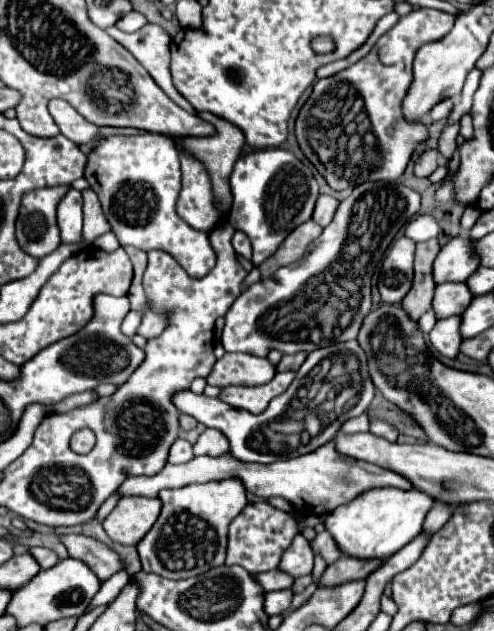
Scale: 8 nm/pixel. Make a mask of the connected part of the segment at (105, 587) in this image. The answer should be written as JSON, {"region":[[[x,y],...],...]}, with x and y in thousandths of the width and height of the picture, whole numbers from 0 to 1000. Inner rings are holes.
{"region":[[[239,903],[227,916],[219,916],[219,919],[206,926],[206,932],[202,932],[198,941],[186,948],[186,954],[182,954],[182,960],[174,964],[174,970],[190,967],[190,964],[202,960],[202,957],[223,957],[259,922],[263,922],[259,906],[255,906],[255,903]]]}

